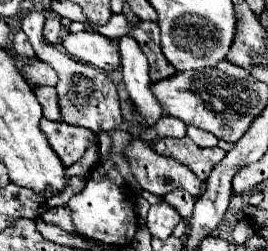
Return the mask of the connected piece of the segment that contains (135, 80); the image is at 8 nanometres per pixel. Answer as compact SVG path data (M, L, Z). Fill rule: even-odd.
M124 35L118 41L118 49L122 55L122 73L130 99L134 107L144 115L148 125L154 125L162 117L162 107L158 105L156 97L150 91L148 61L140 45L136 45L136 39L130 35Z

